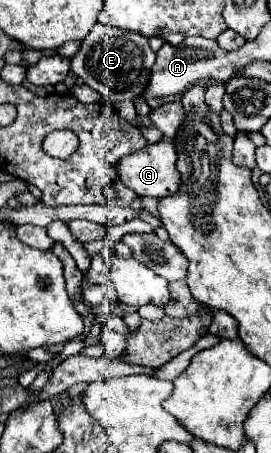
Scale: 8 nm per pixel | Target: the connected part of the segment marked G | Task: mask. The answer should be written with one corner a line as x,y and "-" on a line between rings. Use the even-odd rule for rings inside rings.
161,140
157,144
147,144
143,150
133,152
119,160
117,172
125,186
129,186
137,196
153,196
157,200
171,196
179,190
179,170
177,170
177,152
171,140

